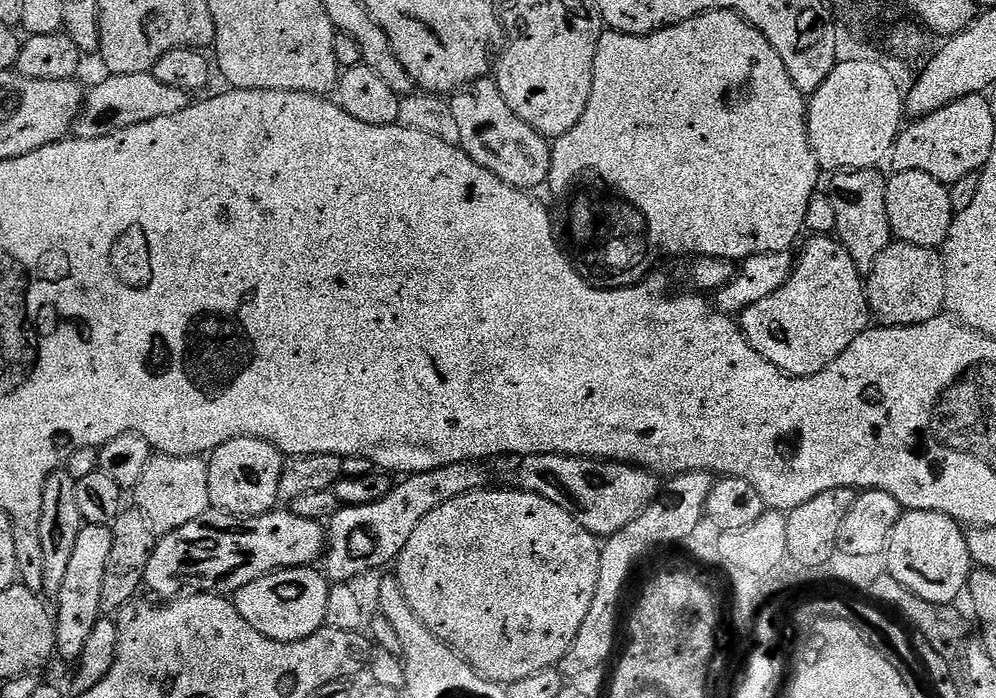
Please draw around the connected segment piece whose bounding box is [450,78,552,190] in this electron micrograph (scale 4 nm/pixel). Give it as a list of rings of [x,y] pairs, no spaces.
[[[485,78],[470,82],[451,97],[450,103],[454,110],[454,119],[458,121],[459,147],[463,148],[464,153],[470,158],[474,158],[474,162],[478,162],[478,166],[486,166],[486,170],[490,170],[495,176],[502,178],[502,182],[521,190],[543,189],[547,185],[552,145],[547,136],[538,134],[538,130],[534,130],[534,126],[522,122],[522,118],[518,118],[518,114],[514,114],[514,110],[510,110],[510,106],[506,106],[506,98],[502,98],[495,79]]]

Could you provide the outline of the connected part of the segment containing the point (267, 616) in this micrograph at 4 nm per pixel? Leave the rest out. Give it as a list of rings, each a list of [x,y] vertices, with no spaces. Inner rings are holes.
[[[312,566],[303,568],[282,568],[271,572],[250,586],[242,586],[234,594],[234,603],[238,614],[258,630],[266,638],[274,638],[278,642],[294,642],[305,640],[310,634],[325,627],[326,598],[328,597],[329,581],[323,571]]]

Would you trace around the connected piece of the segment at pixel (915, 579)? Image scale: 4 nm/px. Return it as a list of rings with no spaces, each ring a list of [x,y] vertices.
[[[905,511],[888,539],[887,572],[928,602],[955,605],[974,571],[964,533],[961,525],[941,512]]]

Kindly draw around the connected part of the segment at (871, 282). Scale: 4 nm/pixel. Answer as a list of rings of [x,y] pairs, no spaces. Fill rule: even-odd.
[[[893,242],[882,254],[878,262],[866,274],[868,293],[868,311],[876,316],[886,328],[914,326],[930,322],[935,316],[945,311],[946,305],[946,270],[944,257],[937,249],[923,248],[913,244]]]

